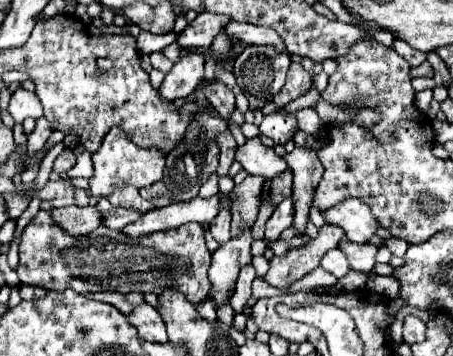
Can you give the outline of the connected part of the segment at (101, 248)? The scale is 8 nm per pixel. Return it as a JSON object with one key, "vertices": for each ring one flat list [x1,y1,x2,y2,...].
{"vertices":[[39,210,33,222,23,230,21,244,19,244,19,266,17,274,21,284,31,286,43,286,47,290,65,290,73,288,75,292,139,292,139,294,161,294,163,290,171,288,177,292,183,292,185,298,191,304,199,304,207,300,211,282,207,278,207,270,211,264,211,252,205,246,205,230,199,222,183,224,175,230,165,230,159,234,149,234,147,238,131,238,123,234,121,230,111,230,105,224,101,224,91,234,85,234,83,238,71,238,57,222,53,222,51,214,45,210]]}

